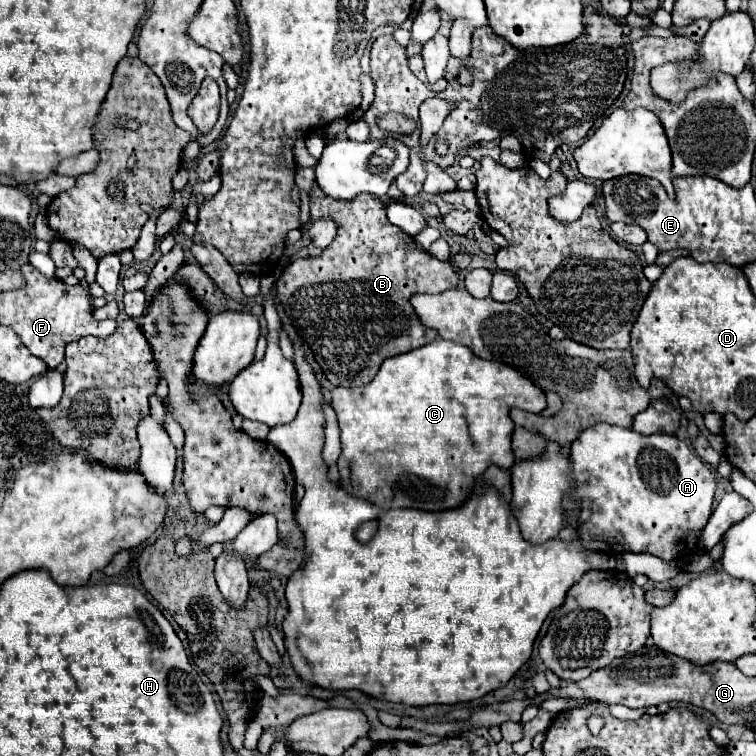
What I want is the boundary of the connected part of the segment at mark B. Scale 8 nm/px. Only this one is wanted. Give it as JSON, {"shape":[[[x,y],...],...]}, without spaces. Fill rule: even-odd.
{"shape":[[[358,194],[352,200],[310,198],[312,220],[330,216],[338,224],[334,242],[320,256],[292,260],[276,282],[276,300],[284,306],[286,316],[296,328],[302,342],[312,350],[316,362],[334,386],[368,384],[386,358],[410,352],[436,340],[438,332],[420,322],[410,304],[410,296],[418,292],[443,292],[458,284],[458,274],[450,262],[440,262],[426,250],[420,250],[414,238],[390,224],[386,204],[370,194]]]}

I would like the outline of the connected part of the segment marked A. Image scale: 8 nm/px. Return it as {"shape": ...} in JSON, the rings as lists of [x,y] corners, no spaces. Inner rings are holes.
{"shape":[[[596,422],[572,442],[570,458],[574,468],[574,491],[564,497],[562,507],[566,515],[571,515],[578,505],[581,507],[576,518],[566,519],[565,527],[558,535],[561,540],[569,542],[580,538],[584,548],[596,552],[600,550],[610,556],[624,552],[648,552],[660,556],[662,560],[674,560],[684,552],[696,550],[700,532],[710,518],[716,478],[714,472],[692,454],[686,442],[674,434],[644,436],[630,428]]]}

